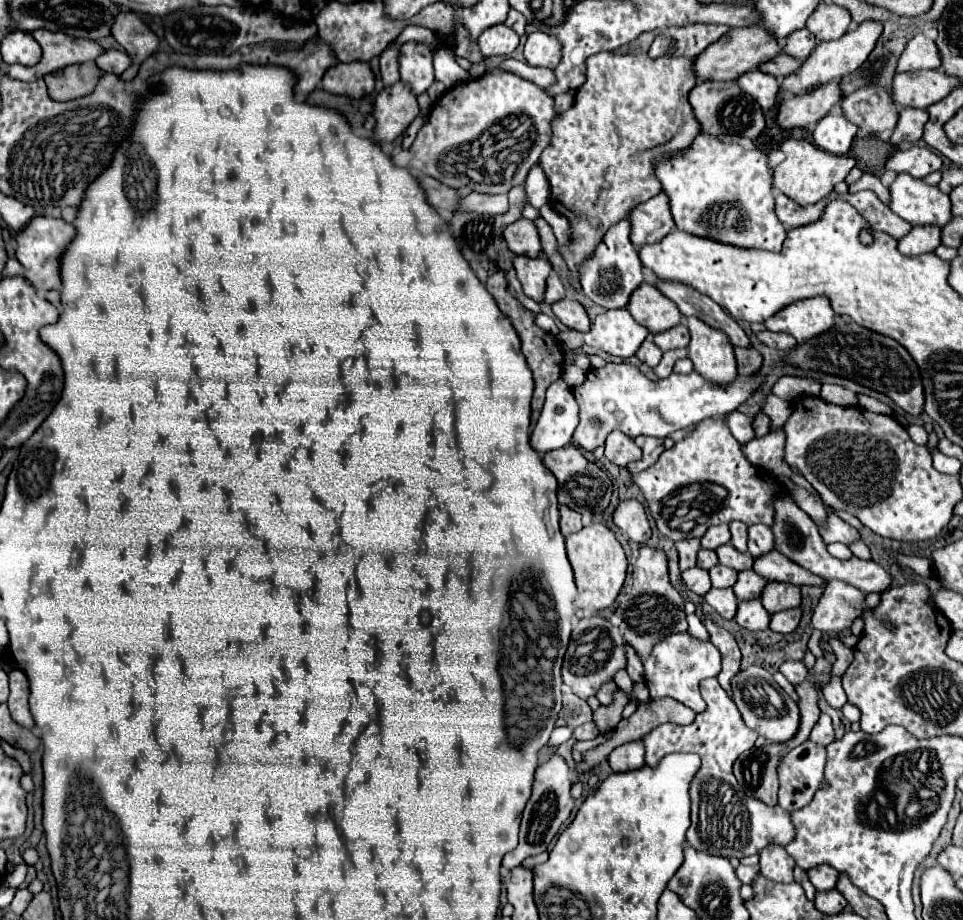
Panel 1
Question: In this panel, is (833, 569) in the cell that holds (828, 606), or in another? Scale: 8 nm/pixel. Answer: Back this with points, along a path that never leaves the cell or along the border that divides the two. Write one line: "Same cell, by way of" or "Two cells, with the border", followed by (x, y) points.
Two cells, with the border (827, 582), (830, 580), (841, 580), (855, 586), (858, 590), (862, 590), (867, 595)

